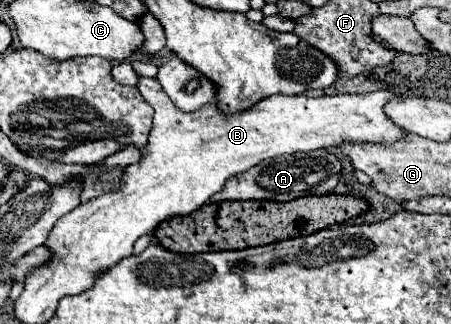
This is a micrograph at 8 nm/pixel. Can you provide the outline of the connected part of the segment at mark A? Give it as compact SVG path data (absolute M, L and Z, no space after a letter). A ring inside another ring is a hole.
M312 150L282 158L272 158L270 162L262 162L254 168L250 168L246 174L240 174L238 178L230 178L226 182L226 190L214 194L212 202L222 200L274 200L274 202L290 202L302 196L322 196L330 194L336 184L340 182L342 162L328 150Z

